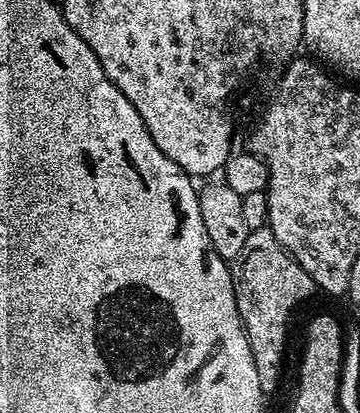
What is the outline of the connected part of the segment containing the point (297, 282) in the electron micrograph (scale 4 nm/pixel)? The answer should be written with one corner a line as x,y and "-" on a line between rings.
268,225
251,231
245,240
245,248
230,263
230,268
237,312
247,333
249,352
253,352
257,380
264,395
271,396
283,378
283,353
287,350
287,325
291,322
291,313
311,293
316,293
317,287
313,276
309,276
309,272
281,248

